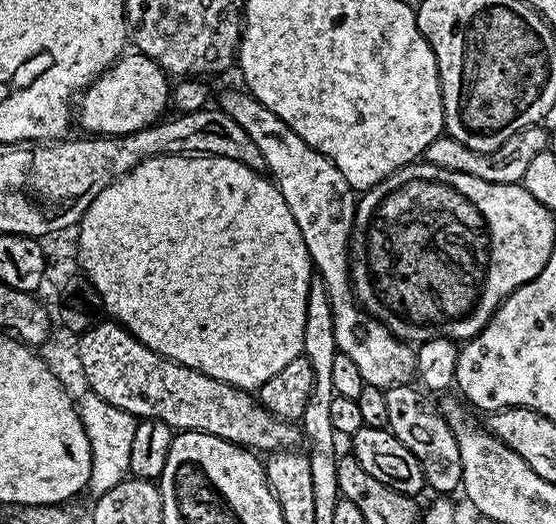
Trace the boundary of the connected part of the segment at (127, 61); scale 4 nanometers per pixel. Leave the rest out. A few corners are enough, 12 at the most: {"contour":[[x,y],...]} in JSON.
{"contour":[[124,53],[77,102],[80,131],[118,136],[168,113],[169,75]]}

